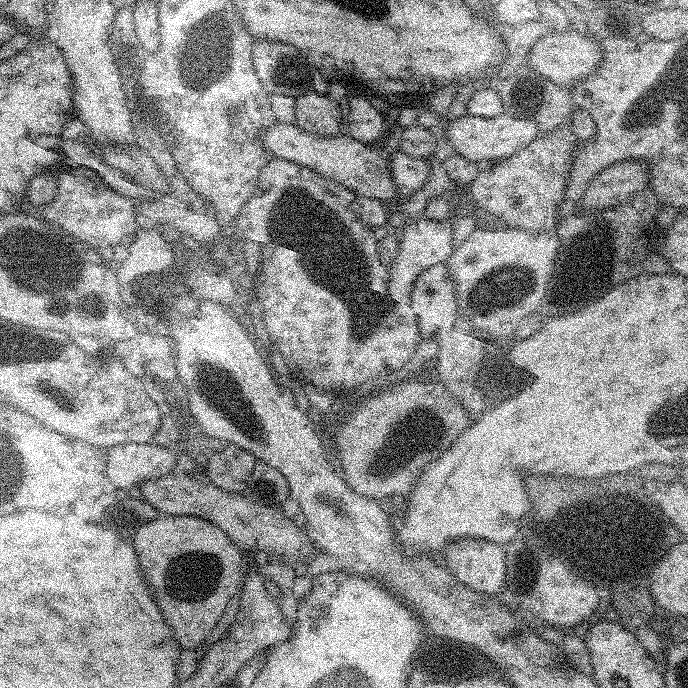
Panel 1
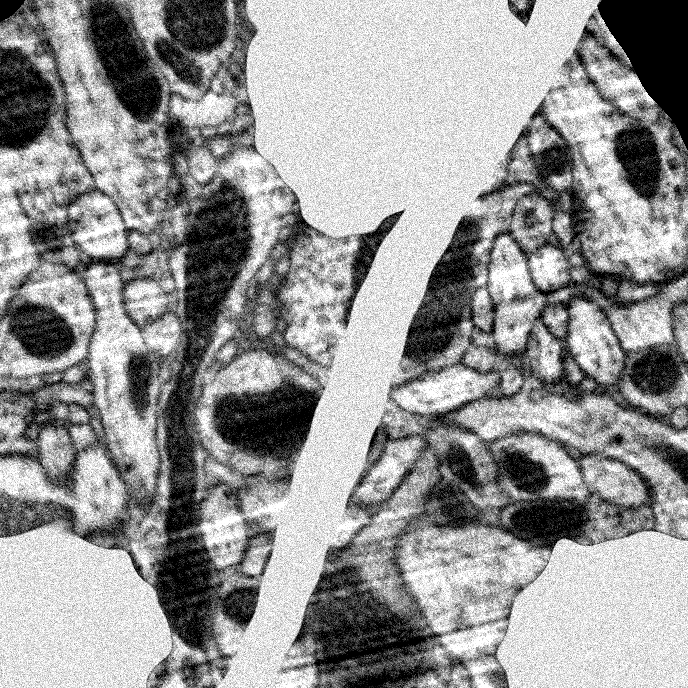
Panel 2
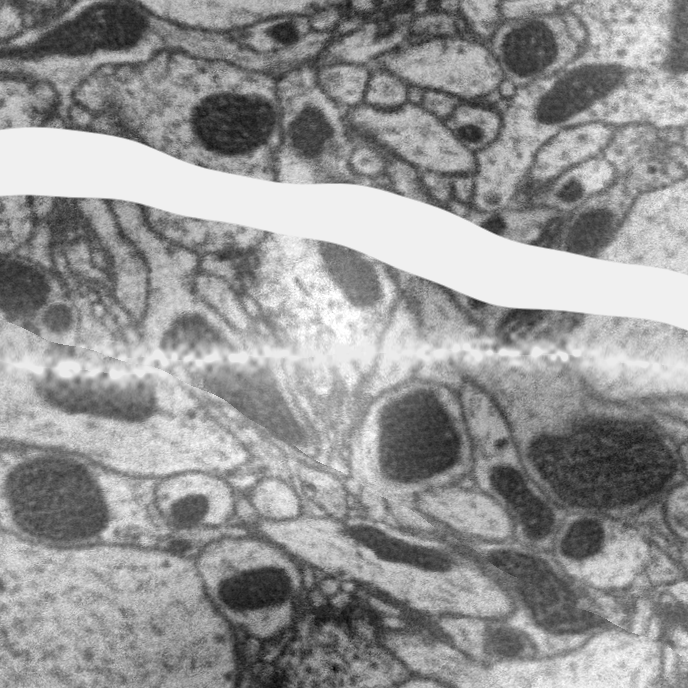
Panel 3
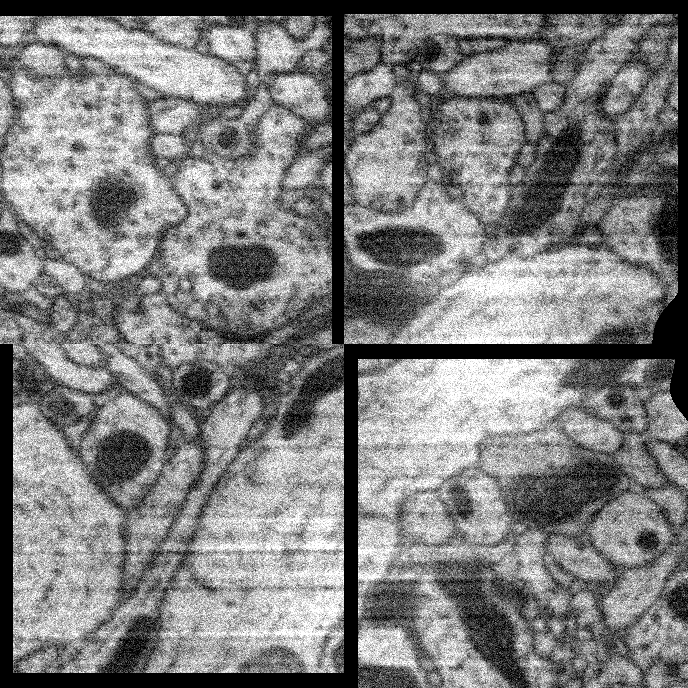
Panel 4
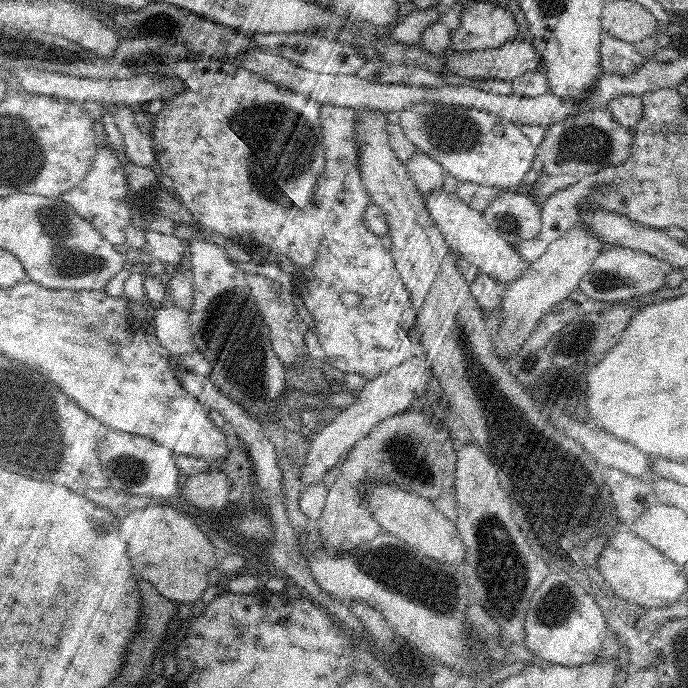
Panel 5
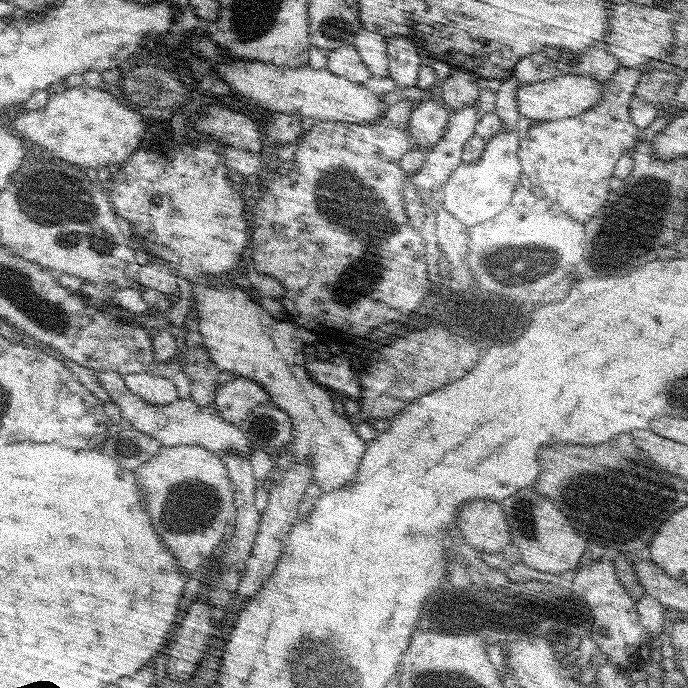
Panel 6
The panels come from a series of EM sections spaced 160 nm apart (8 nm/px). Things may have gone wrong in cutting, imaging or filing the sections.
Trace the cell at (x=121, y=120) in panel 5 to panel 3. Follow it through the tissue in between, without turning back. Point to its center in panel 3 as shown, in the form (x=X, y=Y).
(x=131, y=287)

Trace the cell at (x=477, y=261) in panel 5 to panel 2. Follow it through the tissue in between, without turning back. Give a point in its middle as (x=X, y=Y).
(x=518, y=304)

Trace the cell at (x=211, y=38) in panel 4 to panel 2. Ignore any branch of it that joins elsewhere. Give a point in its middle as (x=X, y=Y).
(x=532, y=225)

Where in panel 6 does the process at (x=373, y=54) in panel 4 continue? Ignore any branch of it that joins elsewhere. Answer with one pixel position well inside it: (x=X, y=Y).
(x=461, y=90)

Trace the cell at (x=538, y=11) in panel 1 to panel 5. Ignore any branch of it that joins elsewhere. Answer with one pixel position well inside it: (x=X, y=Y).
(x=620, y=58)

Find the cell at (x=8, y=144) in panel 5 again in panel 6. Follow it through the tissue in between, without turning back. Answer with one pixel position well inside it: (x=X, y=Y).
(x=94, y=31)

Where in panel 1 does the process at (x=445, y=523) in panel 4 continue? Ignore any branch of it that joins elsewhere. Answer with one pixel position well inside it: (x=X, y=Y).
(x=481, y=565)

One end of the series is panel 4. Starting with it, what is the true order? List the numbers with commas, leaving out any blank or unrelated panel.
4, 6, 1, 2, 3, 5

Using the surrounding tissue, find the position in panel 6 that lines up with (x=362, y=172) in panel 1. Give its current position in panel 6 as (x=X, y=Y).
(x=401, y=134)

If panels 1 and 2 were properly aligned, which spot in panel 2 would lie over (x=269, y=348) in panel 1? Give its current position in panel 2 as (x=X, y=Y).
(x=278, y=262)

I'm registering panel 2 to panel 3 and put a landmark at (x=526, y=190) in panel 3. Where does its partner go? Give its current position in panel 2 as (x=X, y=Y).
(x=523, y=450)

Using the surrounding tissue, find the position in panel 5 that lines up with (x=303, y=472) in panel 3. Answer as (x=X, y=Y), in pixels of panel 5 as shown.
(x=258, y=451)

